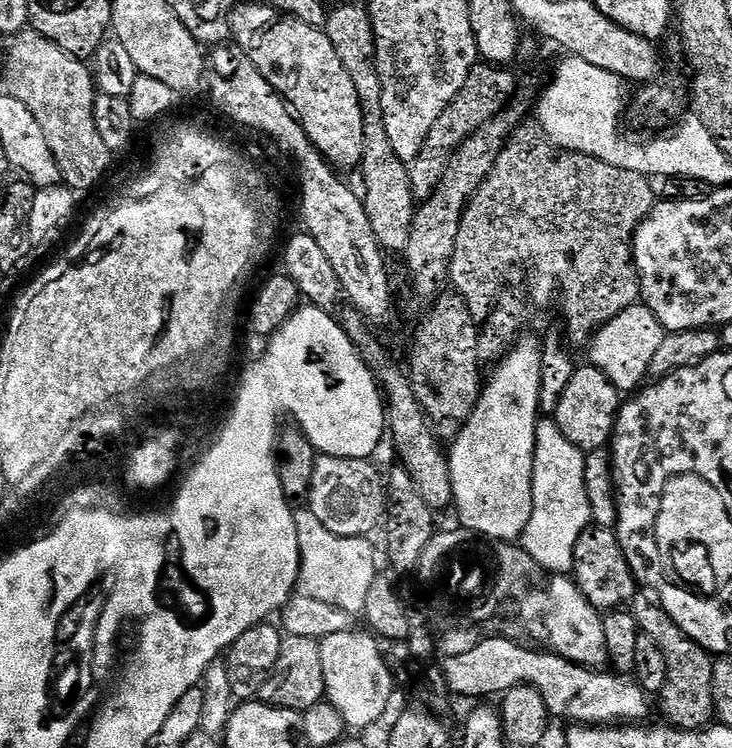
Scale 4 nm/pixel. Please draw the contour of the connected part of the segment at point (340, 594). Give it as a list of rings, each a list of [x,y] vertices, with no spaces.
[[[311,510],[303,511],[295,513],[300,547],[299,595],[319,598],[329,606],[338,606],[338,610],[353,614],[363,613],[366,593],[369,592],[370,582],[374,582],[378,571],[376,552],[371,544],[373,541],[362,536],[346,538],[330,534],[330,530],[326,530],[326,526],[322,526],[322,522],[314,518]]]

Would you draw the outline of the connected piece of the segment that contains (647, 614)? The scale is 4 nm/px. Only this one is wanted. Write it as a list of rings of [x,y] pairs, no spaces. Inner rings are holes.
[[[637,587],[636,596],[630,605],[630,611],[638,622],[641,633],[654,638],[656,645],[666,657],[666,686],[658,693],[660,708],[669,725],[686,732],[703,730],[713,723],[716,707],[714,706],[714,686],[712,685],[713,657],[698,642],[694,642],[666,614],[662,606],[662,594],[653,588]]]

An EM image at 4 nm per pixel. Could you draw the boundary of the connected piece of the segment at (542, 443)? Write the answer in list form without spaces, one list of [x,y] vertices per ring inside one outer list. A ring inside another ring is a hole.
[[[544,418],[536,426],[536,457],[534,458],[534,474],[532,475],[532,513],[530,522],[526,522],[526,530],[522,537],[522,547],[526,554],[536,563],[537,569],[545,568],[548,574],[568,574],[574,566],[574,545],[582,530],[592,523],[590,514],[590,498],[586,498],[586,466],[585,453],[581,452],[562,430],[558,430],[555,419]]]

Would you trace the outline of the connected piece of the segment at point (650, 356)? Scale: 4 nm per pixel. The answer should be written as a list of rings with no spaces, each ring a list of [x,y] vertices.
[[[642,302],[631,304],[622,314],[610,318],[592,335],[586,351],[591,367],[602,370],[606,378],[622,394],[632,394],[649,379],[650,362],[654,362],[654,354],[658,346],[662,346],[662,338],[666,330],[656,315]]]

